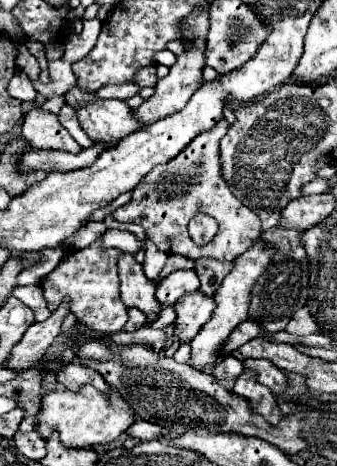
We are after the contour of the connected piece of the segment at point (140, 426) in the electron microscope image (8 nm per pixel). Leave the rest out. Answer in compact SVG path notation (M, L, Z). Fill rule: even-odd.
M136 420L128 430L126 430L126 436L130 436L130 438L140 438L142 442L148 442L148 440L154 440L154 438L158 438L158 436L176 436L176 434L172 434L172 432L168 432L168 430L162 430L162 428L158 428L156 424L150 424L150 422L146 422L146 420Z

